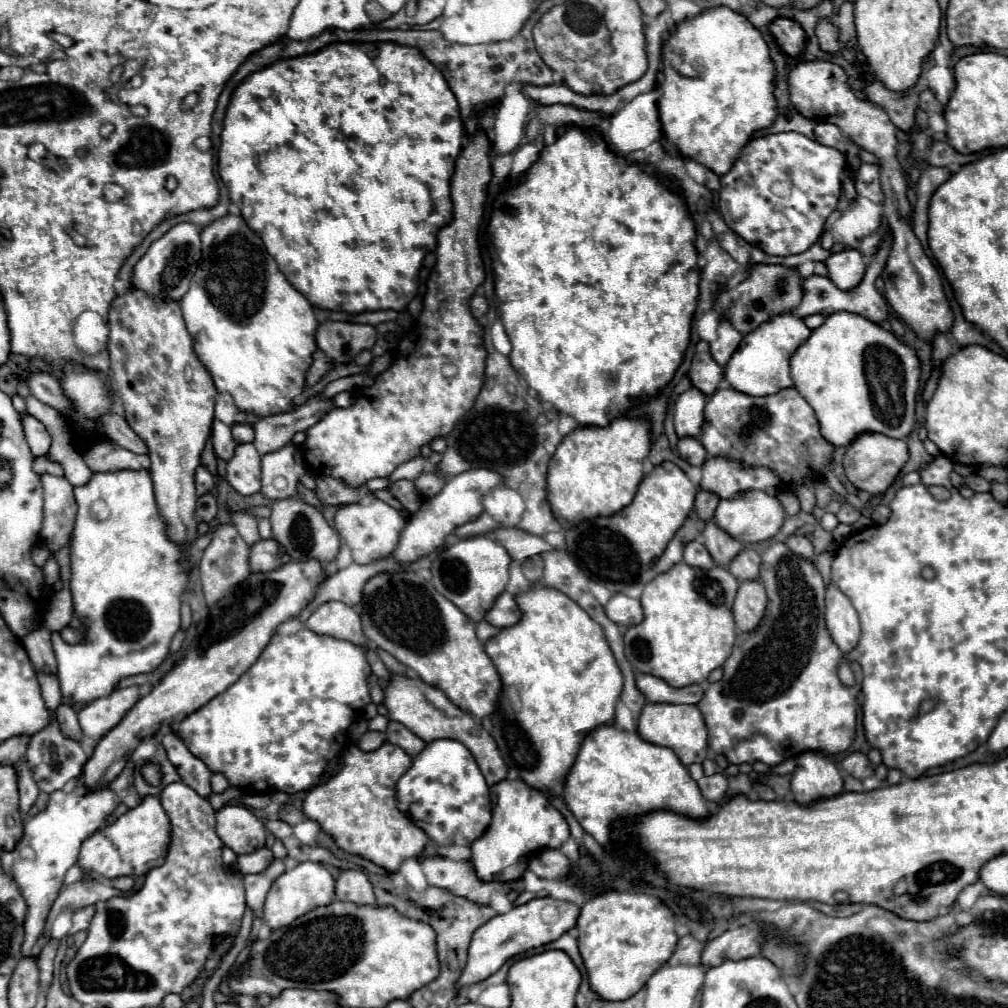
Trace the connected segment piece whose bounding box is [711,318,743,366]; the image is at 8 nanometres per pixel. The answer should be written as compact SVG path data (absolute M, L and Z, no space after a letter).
M723 318L719 322L719 328L717 328L717 340L711 342L711 356L715 358L715 362L719 366L725 366L729 362L729 358L733 356L735 348L739 348L739 342L741 342L743 334L739 330L733 328L733 324Z

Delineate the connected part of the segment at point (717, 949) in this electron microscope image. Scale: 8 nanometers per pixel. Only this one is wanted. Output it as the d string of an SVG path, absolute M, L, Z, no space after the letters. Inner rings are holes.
M757 924L737 926L737 928L731 928L731 930L723 932L721 936L717 936L705 944L705 950L701 954L701 964L705 968L713 968L715 964L723 964L723 960L745 960L747 956L759 956L759 952L761 952L759 926Z

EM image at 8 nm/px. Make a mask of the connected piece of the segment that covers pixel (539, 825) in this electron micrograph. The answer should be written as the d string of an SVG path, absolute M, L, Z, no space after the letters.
M503 780L491 786L493 820L487 832L471 844L471 864L479 872L479 880L503 880L515 882L523 878L527 856L539 852L539 848L559 848L569 838L569 826L565 818L551 806L547 796L529 788L523 780Z

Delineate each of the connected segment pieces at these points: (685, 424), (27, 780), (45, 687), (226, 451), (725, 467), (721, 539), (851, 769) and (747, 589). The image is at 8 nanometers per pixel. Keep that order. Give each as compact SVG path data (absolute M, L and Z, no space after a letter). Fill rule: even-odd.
M689 388L675 400L675 432L679 438L697 438L703 432L703 408L707 398L697 388Z
M17 762L15 770L17 770L17 776L19 776L19 796L21 796L19 810L21 810L21 814L27 814L31 810L31 806L35 804L39 788L37 788L37 784L31 776L31 770L27 768L25 762Z
M39 674L39 684L41 684L41 692L45 698L45 704L51 712L55 712L55 708L61 704L63 696L59 690L59 680L57 676L47 676L47 674Z
M215 422L213 424L213 434L211 434L211 442L213 442L213 448L215 448L215 456L221 458L221 460L231 460L231 456L235 454L235 440L231 436L231 428L223 422Z
M707 458L703 464L703 480L699 488L717 494L723 500L731 500L749 490L761 490L777 496L781 492L781 480L769 468L743 470L733 460Z
M707 522L705 530L703 530L703 544L707 546L711 558L715 560L717 566L727 568L727 564L745 550L745 544L737 542L735 538L727 536L721 528L715 526L715 522Z
M855 752L855 754L847 756L847 758L841 762L841 766L843 766L843 770L845 770L849 776L853 776L853 778L857 778L857 780L861 780L861 782L863 782L865 778L873 776L873 766L871 766L871 762L867 760L867 756L861 754L861 752Z
M741 582L735 604L733 616L739 632L751 632L751 628L759 626L763 612L767 608L767 592L761 582Z

